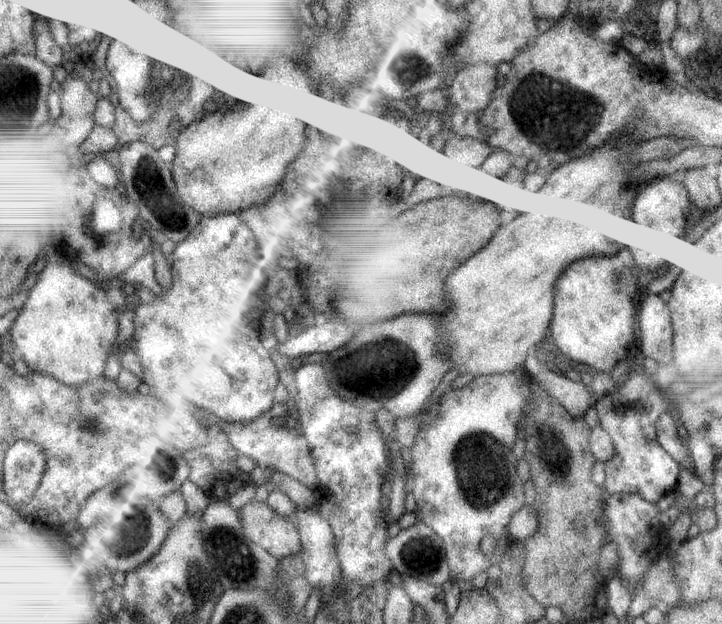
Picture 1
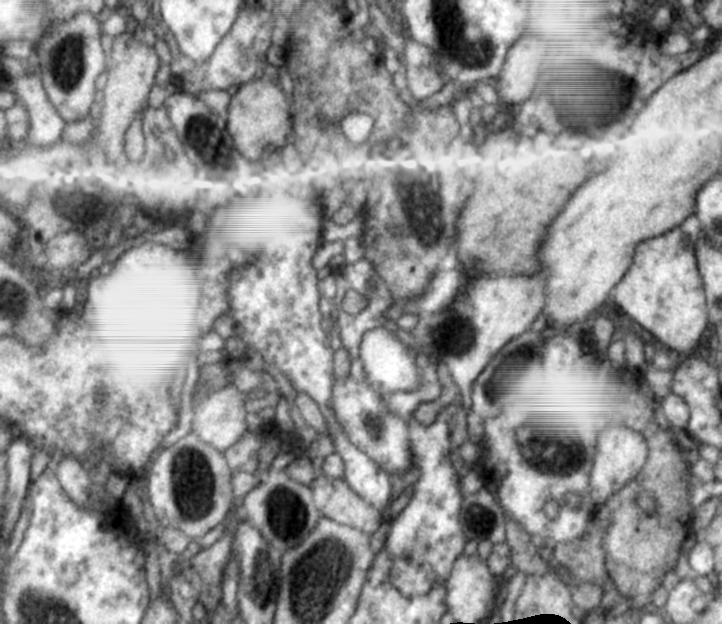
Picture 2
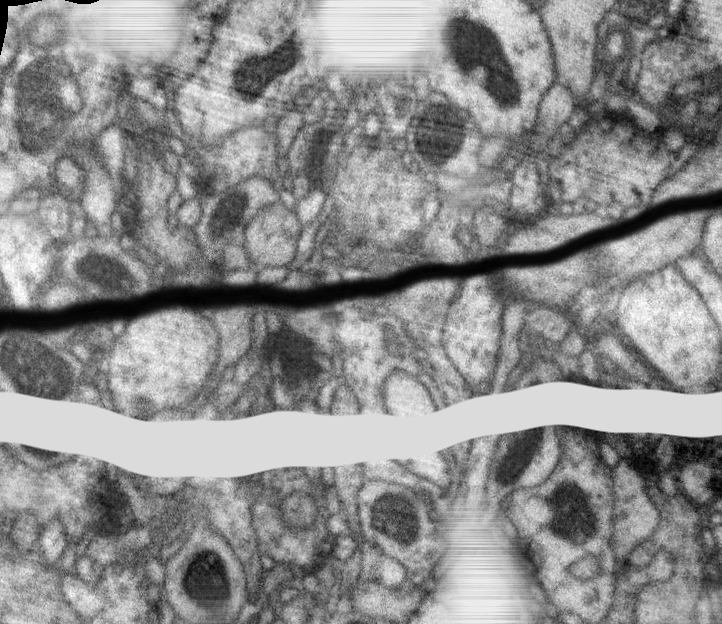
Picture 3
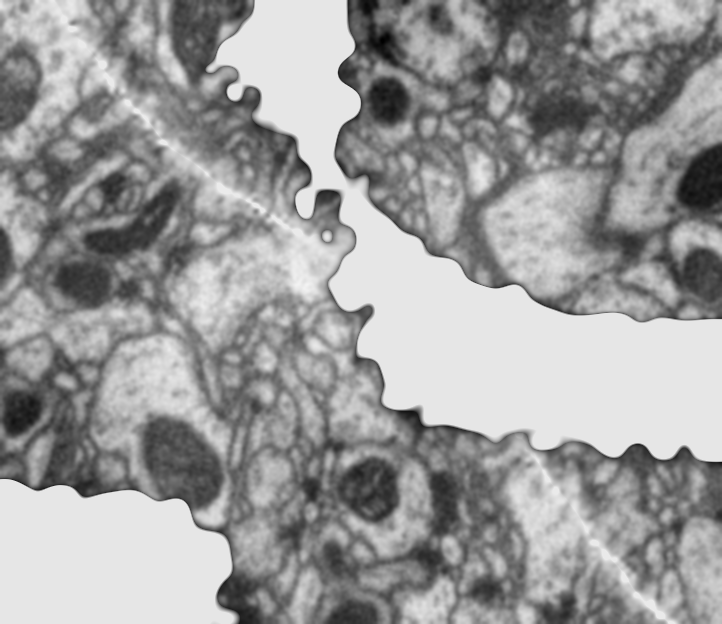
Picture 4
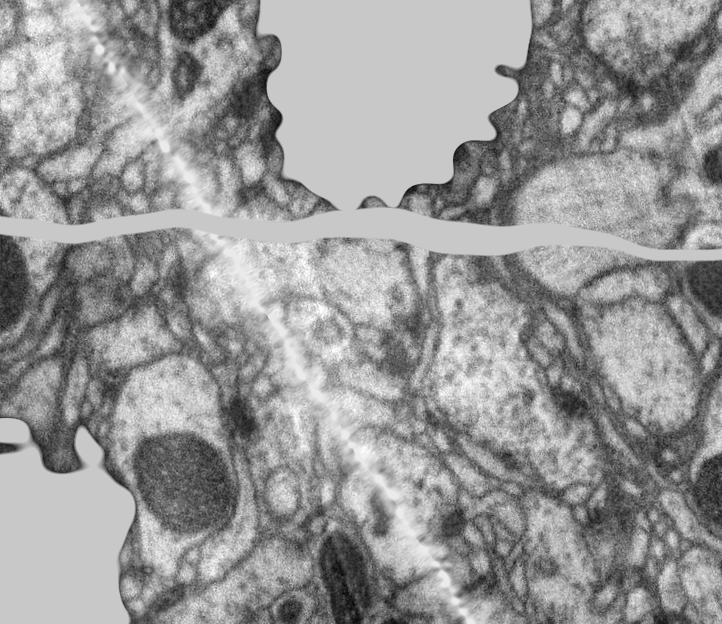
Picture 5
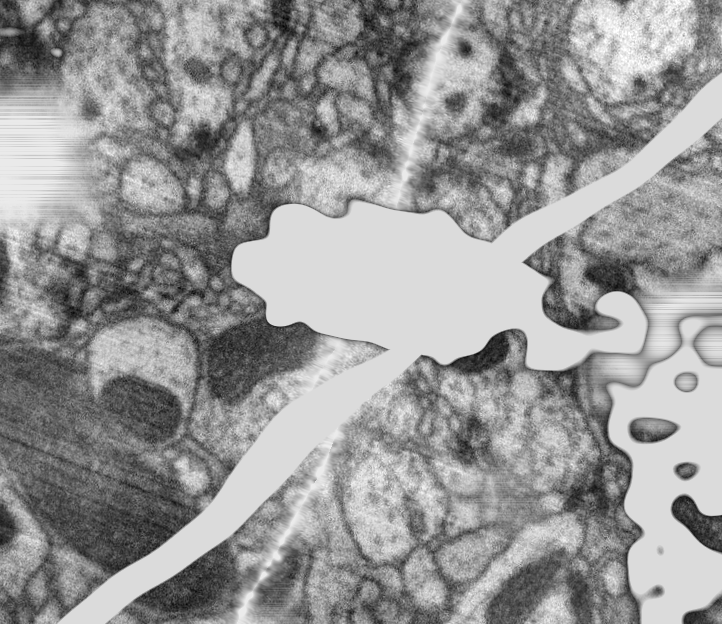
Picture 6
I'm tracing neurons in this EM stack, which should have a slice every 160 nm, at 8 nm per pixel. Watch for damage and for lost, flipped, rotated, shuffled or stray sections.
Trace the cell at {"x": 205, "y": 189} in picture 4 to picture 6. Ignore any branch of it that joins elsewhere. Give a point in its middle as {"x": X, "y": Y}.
{"x": 150, "y": 187}

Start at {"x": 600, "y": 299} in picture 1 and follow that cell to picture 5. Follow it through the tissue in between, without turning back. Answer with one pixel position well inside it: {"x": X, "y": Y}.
{"x": 637, "y": 348}

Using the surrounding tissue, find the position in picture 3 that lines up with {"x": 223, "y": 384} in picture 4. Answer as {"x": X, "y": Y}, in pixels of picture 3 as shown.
{"x": 255, "y": 363}

